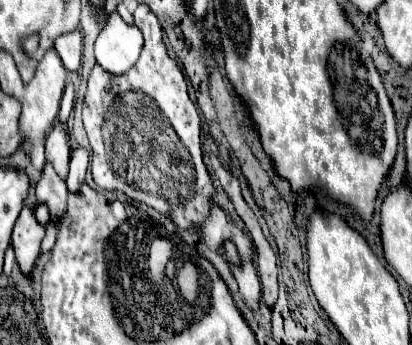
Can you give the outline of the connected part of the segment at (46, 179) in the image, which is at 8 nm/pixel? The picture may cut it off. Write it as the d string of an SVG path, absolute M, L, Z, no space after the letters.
M47 162L37 184L37 200L49 208L51 220L59 220L67 208L67 186Z

